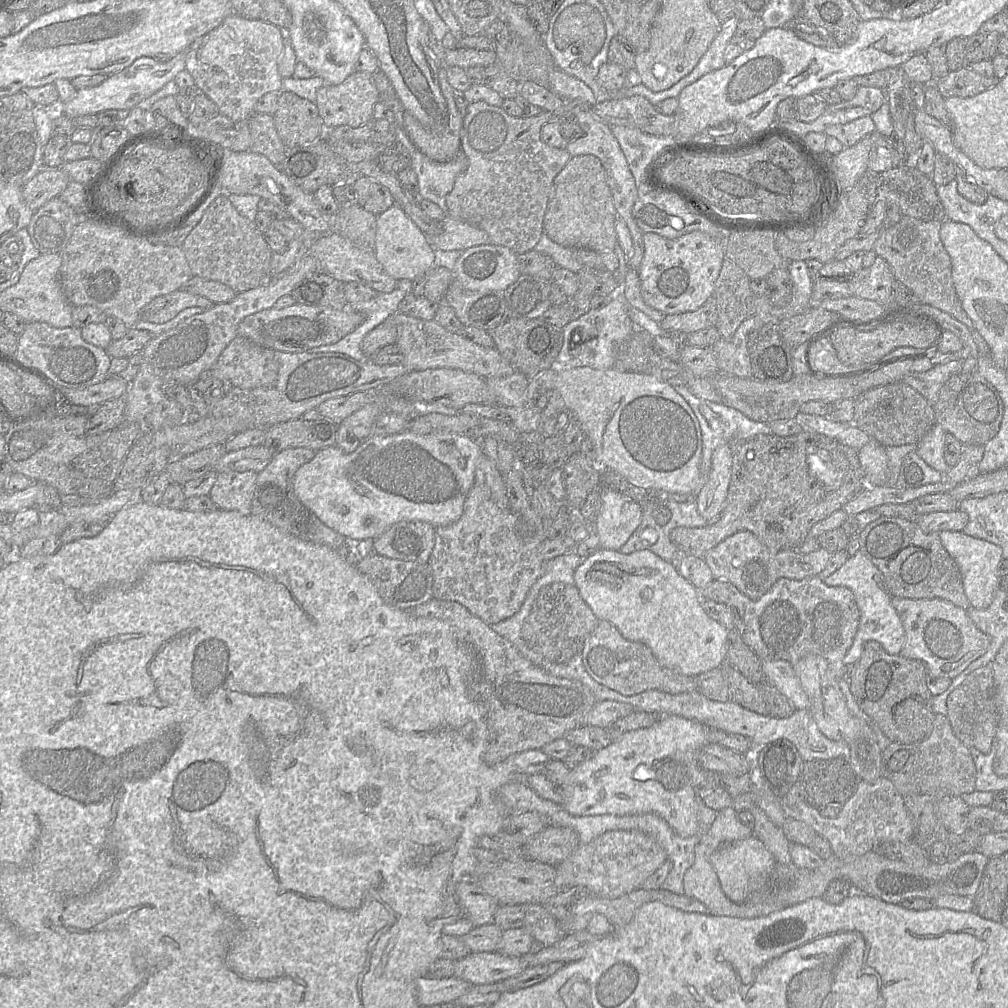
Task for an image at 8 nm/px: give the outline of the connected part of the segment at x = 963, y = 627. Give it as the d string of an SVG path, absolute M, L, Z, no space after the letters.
M892 598L892 605L900 616L906 634L900 655L923 662L932 677L953 679L989 648L989 636L976 627L967 610L949 601L939 598Z

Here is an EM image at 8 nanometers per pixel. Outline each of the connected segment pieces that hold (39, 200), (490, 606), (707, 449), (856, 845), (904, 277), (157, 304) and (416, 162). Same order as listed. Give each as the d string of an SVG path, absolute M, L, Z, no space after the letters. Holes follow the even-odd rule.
M43 167L23 186L22 195L30 209L36 212L52 198L59 196L70 181L70 177L61 167Z
M474 483L465 499L461 517L452 524L435 528L435 545L427 562L432 570L433 597L459 602L489 625L513 616L520 610L530 588L545 572L548 561L540 555L544 540L543 519L531 506L520 512L502 509L487 489Z
M672 386L672 387L687 401L687 403L690 405L695 416L699 421L702 433L702 460L700 464L700 471L703 474L703 476L706 476L706 482L708 480L709 471L711 469L712 454L718 446L725 443L734 444L734 442L745 442L750 438L753 438L758 435L771 434L770 426L767 423L753 421L746 417L740 411L728 407L722 403L715 403L697 397L694 394L690 393L684 387L681 386ZM702 405L706 405L708 408L710 408L713 412L715 412L718 415L717 418L713 418L710 421L710 424L701 413Z
M882 776L875 781L862 780L836 818L822 816L818 808L806 802L789 805L782 798L781 807L787 818L802 821L811 826L817 834L824 836L830 843L833 855L840 859L853 859L864 855L880 842L913 840L913 821L904 799L893 783Z
M902 215L895 225L882 231L873 250L891 267L894 277L909 288L921 303L938 308L975 330L964 311L952 281L951 259L940 238L942 221L922 221Z
M179 289L154 298L139 312L139 320L164 323L189 307L209 309L214 305L208 298Z
M404 118L396 127L396 141L410 154L410 167L417 175L420 196L436 203L448 214L446 197L453 189L457 176L468 167L468 159L461 150L461 145L452 160L445 163L433 161L412 143L405 131Z

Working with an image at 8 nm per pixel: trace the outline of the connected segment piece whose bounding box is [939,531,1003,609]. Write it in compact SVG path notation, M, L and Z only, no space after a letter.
M941 531L939 537L943 547L959 568L970 606L986 609L1000 587L999 565L1003 560L1002 548L988 541L968 536L963 531Z

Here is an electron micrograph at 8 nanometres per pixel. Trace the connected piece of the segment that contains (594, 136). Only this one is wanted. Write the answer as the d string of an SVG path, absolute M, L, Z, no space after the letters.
M572 101L566 103L571 107L572 115L577 119L581 129L583 130L583 136L575 141L569 142L566 145L566 149L572 157L590 154L596 156L601 161L606 172L607 182L613 196L613 202L618 218L625 221L632 236L633 253L631 258L628 259L628 265L630 268L638 271L644 257L644 232L639 228L633 217L633 206L639 196L639 189L629 168L626 157L618 140L612 132L612 127L592 113L590 109L590 107L592 107L591 105L583 101Z

